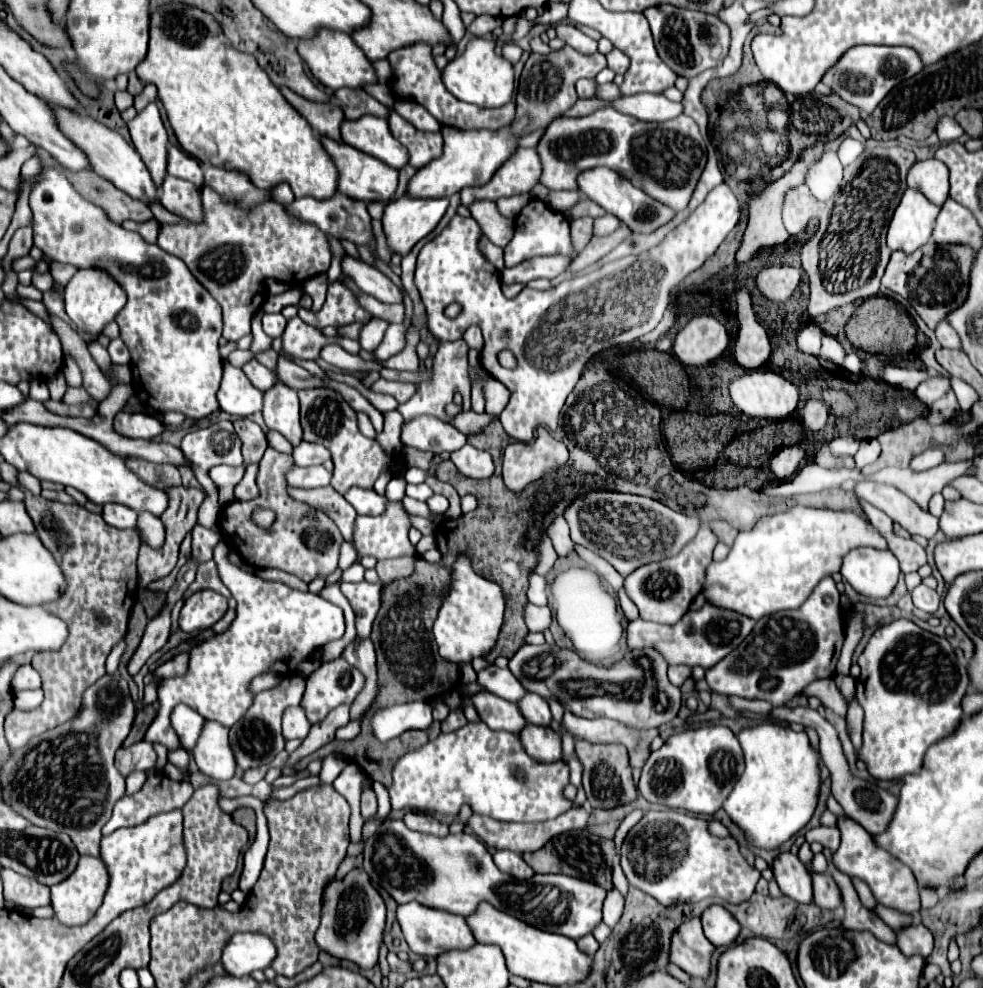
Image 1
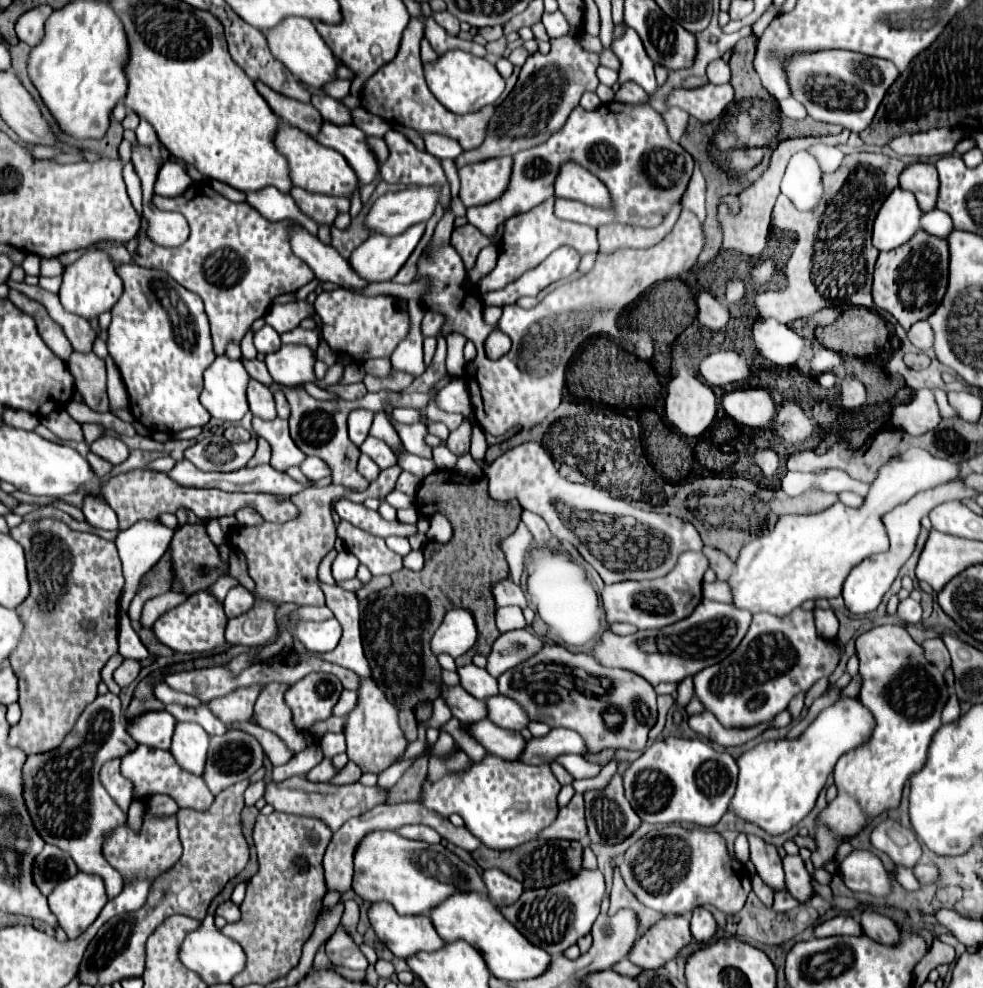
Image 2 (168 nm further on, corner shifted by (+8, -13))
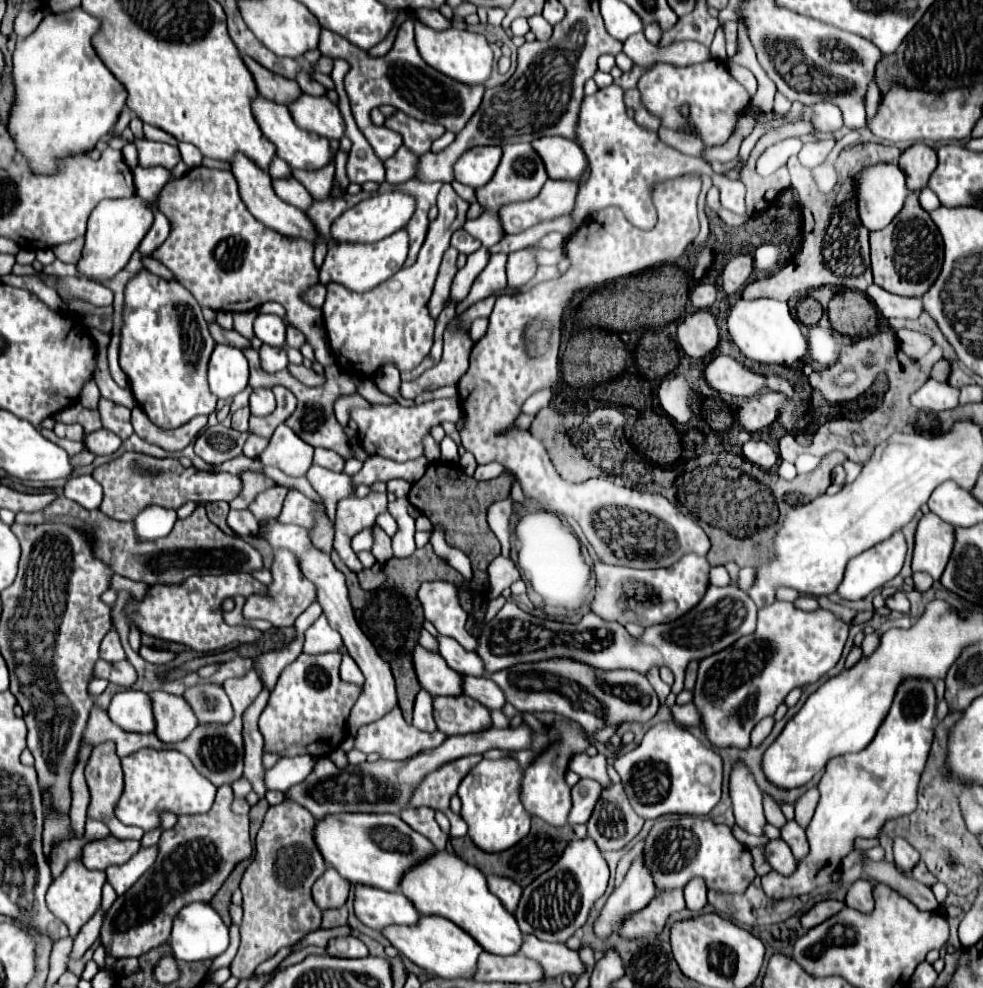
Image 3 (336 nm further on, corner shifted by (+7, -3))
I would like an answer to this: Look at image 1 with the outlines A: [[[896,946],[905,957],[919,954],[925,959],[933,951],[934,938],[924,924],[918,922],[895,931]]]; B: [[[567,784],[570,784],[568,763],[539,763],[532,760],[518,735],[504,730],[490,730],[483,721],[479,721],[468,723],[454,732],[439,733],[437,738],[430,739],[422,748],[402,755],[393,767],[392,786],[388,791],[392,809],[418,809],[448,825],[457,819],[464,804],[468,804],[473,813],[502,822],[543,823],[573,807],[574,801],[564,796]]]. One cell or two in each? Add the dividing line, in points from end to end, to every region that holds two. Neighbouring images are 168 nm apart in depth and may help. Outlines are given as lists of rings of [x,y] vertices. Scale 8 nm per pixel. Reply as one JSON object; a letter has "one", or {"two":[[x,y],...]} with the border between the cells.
{"A":"one","B":"one"}

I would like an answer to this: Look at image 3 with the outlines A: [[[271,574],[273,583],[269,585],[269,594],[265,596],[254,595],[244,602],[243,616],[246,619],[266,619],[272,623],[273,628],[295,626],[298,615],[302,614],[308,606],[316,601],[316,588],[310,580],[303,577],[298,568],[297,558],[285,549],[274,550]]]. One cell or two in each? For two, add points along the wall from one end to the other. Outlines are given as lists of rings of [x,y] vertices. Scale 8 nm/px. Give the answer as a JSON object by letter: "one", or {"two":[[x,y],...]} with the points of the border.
{"A":"one"}

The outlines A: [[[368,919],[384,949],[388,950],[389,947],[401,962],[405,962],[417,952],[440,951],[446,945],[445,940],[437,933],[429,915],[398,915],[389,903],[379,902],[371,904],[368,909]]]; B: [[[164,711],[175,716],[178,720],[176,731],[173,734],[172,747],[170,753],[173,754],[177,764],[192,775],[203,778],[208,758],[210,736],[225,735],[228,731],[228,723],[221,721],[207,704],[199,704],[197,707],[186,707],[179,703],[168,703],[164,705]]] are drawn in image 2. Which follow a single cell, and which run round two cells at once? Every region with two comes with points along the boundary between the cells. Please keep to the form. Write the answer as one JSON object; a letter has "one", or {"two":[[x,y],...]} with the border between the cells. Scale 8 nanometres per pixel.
{"A":"one","B":{"two":[[178,720],[197,722],[210,735]]}}

